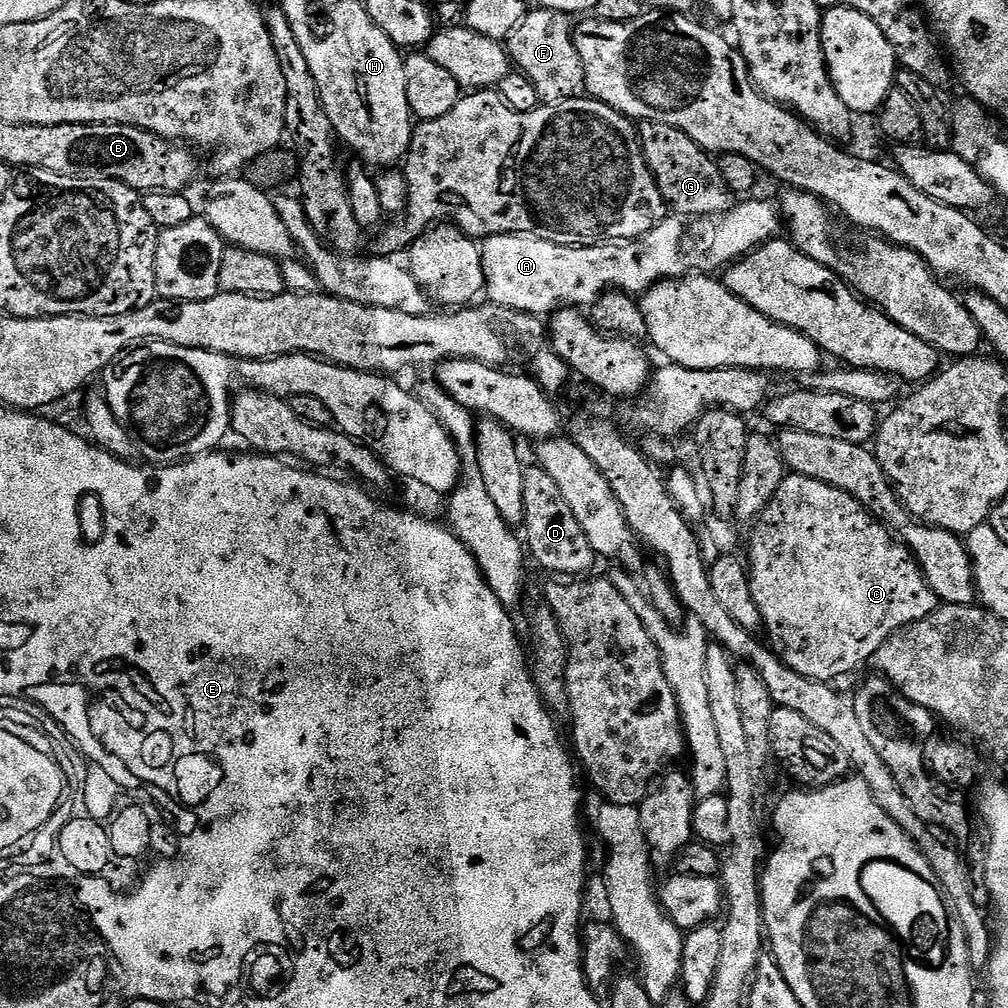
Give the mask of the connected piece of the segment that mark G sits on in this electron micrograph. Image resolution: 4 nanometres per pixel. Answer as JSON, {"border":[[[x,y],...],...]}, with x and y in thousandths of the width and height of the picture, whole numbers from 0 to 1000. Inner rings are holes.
{"border":[[[648,119],[636,122],[633,130],[643,168],[651,178],[659,201],[670,213],[684,216],[709,215],[727,205],[728,194],[716,177],[713,162],[707,152],[692,145],[685,133]]]}

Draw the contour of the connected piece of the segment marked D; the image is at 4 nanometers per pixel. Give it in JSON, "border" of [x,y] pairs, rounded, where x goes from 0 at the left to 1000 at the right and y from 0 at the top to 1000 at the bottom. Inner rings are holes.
{"border":[[[524,462],[520,465],[518,474],[518,506],[520,507],[519,535],[522,544],[528,547],[528,552],[544,567],[557,567],[560,573],[575,573],[593,559],[591,548],[585,542],[585,534],[573,522],[573,514],[569,514],[569,506],[562,499],[558,486],[535,462]]]}

